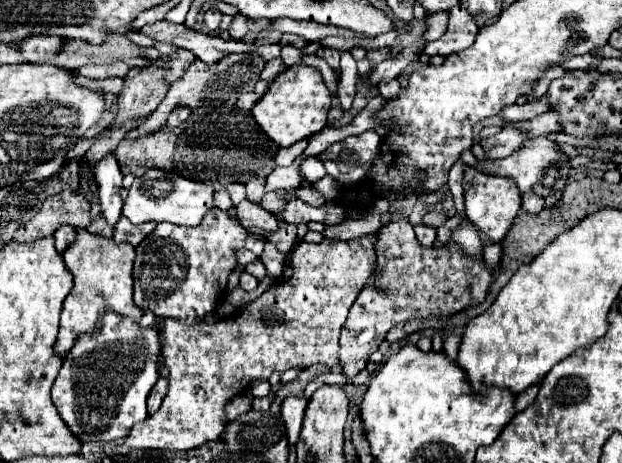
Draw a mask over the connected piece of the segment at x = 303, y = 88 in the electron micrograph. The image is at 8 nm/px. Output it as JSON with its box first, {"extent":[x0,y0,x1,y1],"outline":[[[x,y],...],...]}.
{"extent":[252,62,332,148],"outline":[[[300,62],[296,66],[286,68],[282,74],[278,74],[272,80],[270,90],[252,108],[252,116],[270,140],[286,148],[286,146],[292,146],[294,142],[314,136],[326,126],[330,102],[332,102],[332,96],[324,84],[320,70]]]}

